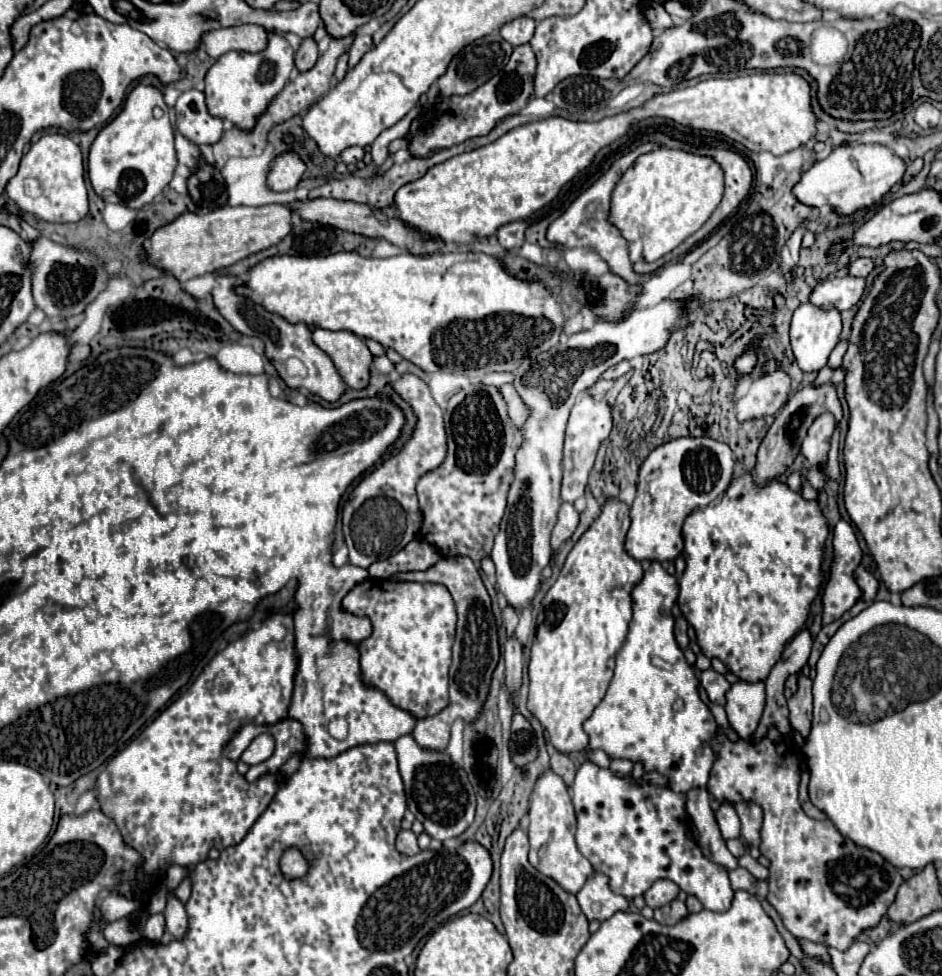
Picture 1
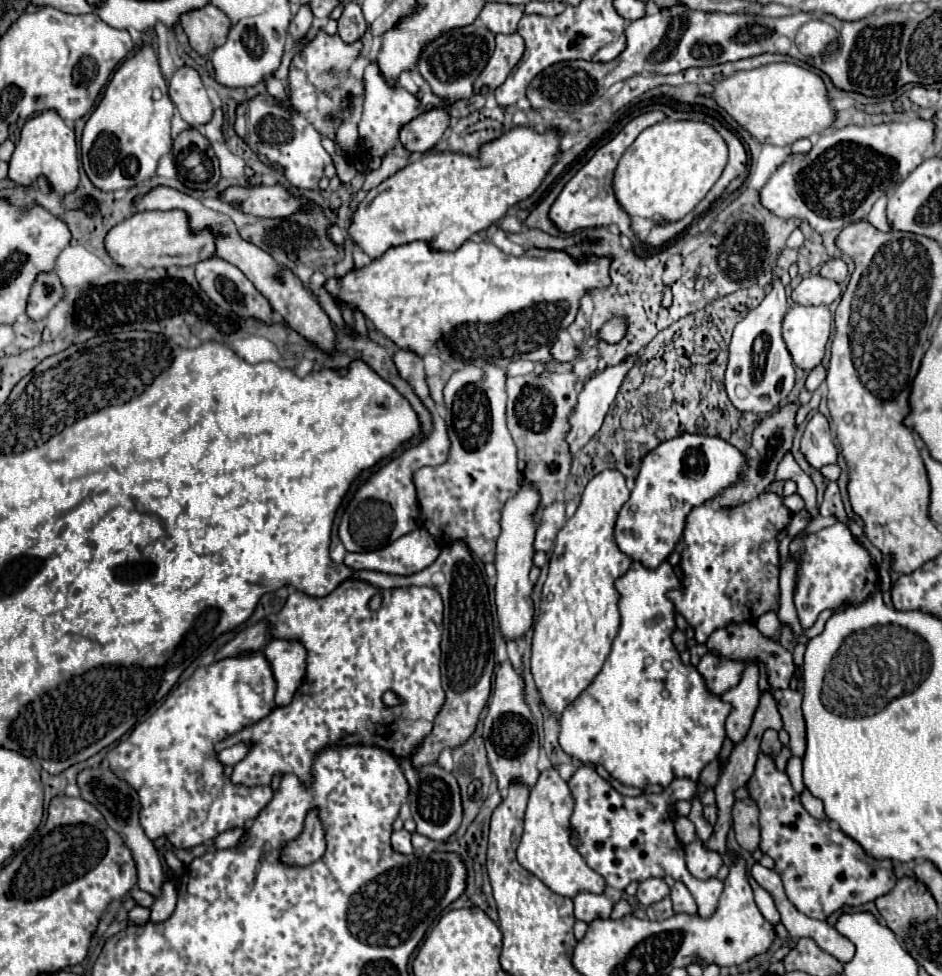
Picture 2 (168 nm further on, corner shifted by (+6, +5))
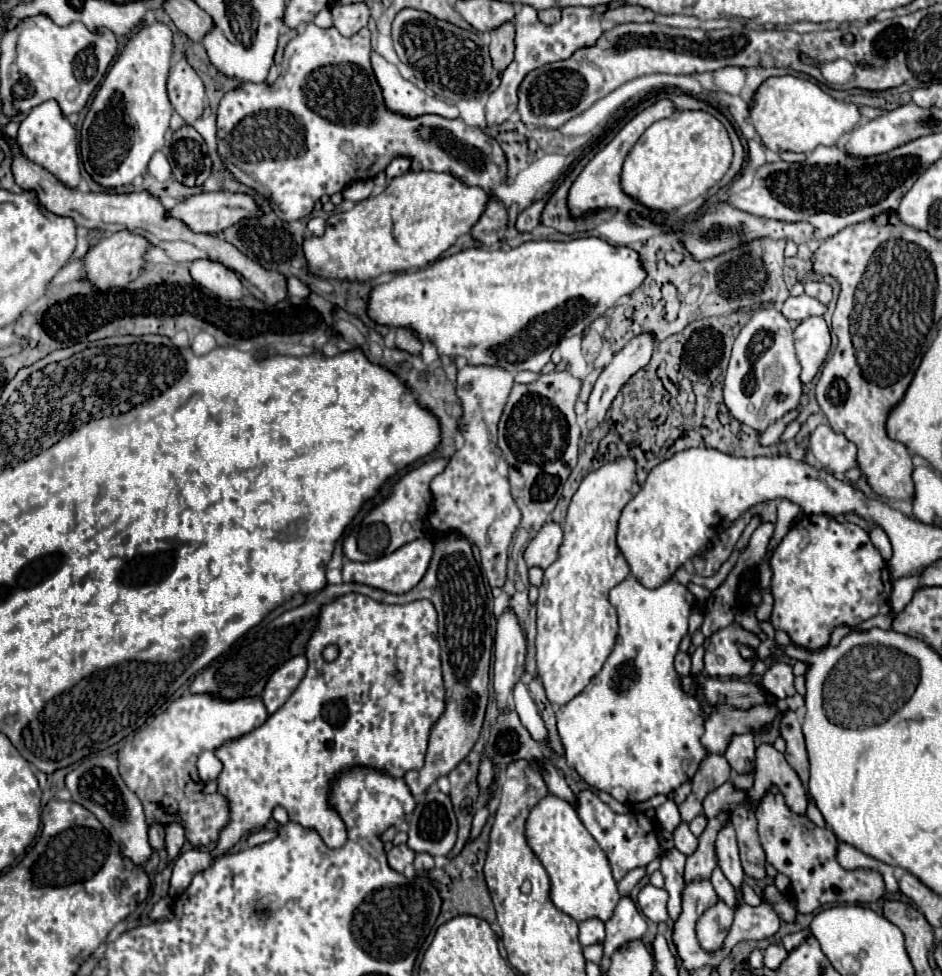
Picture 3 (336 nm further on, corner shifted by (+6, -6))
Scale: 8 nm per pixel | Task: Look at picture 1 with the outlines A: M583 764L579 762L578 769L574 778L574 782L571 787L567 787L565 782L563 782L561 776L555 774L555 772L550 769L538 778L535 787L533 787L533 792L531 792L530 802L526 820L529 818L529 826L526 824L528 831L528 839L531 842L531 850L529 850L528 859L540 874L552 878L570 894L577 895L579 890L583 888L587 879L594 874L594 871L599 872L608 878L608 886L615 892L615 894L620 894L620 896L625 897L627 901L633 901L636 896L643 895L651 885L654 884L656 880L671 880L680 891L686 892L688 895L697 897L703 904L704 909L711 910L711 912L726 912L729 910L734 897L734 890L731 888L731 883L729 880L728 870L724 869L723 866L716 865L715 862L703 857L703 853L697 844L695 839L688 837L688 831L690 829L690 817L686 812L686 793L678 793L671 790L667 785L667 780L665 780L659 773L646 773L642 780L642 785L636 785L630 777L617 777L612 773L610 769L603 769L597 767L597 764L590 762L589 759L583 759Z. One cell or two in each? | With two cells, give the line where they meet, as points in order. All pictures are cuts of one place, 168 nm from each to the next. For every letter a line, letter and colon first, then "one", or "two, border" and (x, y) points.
A: two, border (568, 787), (567, 791), (576, 819), (574, 833), (576, 847), (592, 865), (594, 870)

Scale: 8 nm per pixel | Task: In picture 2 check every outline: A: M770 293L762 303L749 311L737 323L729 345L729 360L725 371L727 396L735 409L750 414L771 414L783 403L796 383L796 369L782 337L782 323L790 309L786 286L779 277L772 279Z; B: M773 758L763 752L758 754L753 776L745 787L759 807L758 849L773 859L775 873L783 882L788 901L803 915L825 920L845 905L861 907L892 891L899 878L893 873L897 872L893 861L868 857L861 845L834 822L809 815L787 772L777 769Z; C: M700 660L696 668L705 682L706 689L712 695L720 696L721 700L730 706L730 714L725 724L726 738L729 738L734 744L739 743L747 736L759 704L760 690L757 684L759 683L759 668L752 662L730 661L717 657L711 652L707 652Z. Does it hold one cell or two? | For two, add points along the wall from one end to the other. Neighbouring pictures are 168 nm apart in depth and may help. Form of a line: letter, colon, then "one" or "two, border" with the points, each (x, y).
A: one
B: one
C: two, border (747, 663), (739, 680), (720, 696)

